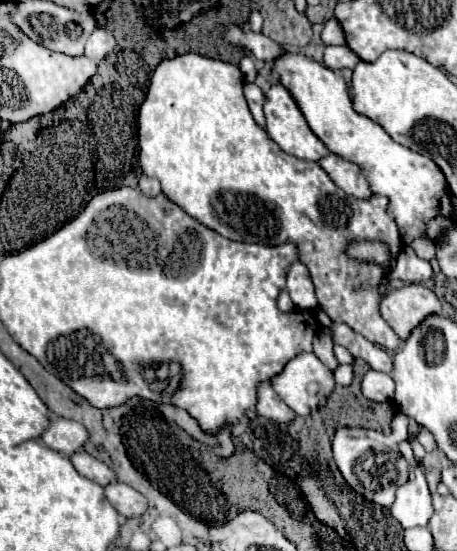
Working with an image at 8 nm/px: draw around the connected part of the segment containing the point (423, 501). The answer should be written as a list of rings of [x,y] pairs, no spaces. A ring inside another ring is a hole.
[[[420,470],[414,472],[414,476],[396,490],[396,500],[390,512],[402,524],[402,528],[414,528],[414,526],[428,524],[434,508],[432,508],[426,478]]]

